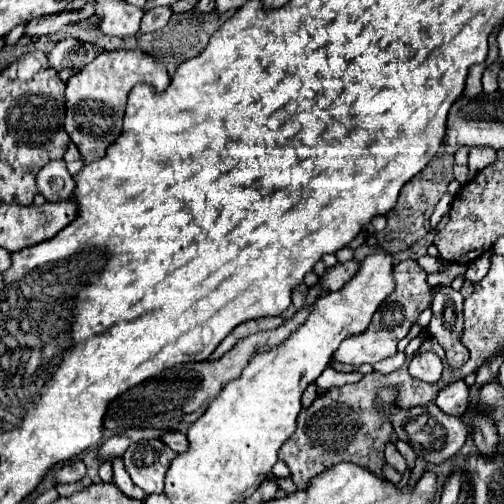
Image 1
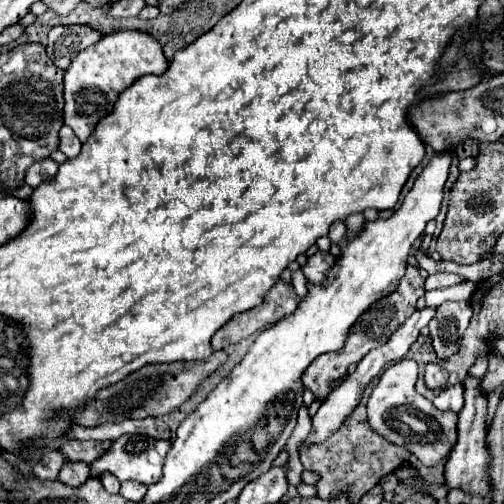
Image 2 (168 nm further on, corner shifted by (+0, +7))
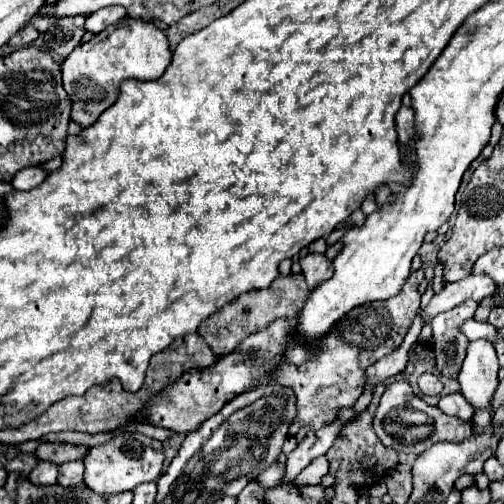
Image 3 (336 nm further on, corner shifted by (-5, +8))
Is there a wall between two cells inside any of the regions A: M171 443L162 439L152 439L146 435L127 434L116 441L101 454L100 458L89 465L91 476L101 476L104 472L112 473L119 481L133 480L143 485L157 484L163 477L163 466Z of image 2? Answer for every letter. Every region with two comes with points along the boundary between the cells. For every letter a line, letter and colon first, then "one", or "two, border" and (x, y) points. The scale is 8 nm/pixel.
A: one

